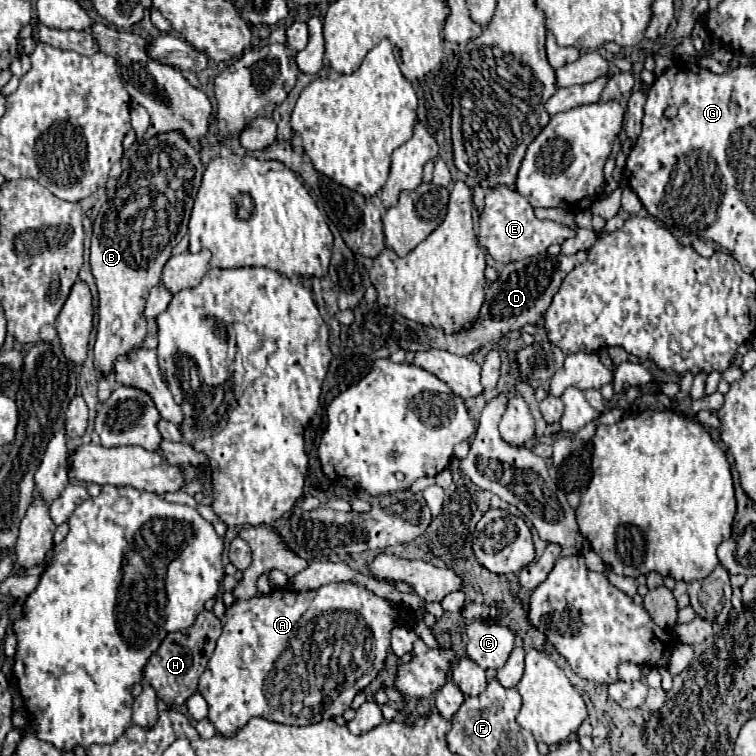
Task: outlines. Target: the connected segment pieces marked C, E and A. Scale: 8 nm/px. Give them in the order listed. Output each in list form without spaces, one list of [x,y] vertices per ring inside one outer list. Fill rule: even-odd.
[[[497,621],[467,625],[467,657],[483,669],[501,669],[513,651],[513,631]]]
[[[497,185],[485,191],[485,207],[479,215],[479,243],[497,263],[513,263],[525,257],[543,253],[551,243],[563,245],[565,239],[575,237],[577,229],[559,225],[555,221],[541,221],[533,215],[533,207],[505,185]]]
[[[329,583],[323,585],[315,591],[289,591],[289,589],[273,589],[269,595],[257,595],[249,601],[235,601],[233,607],[229,607],[225,611],[225,625],[223,625],[223,633],[217,641],[215,653],[209,659],[207,669],[203,671],[203,675],[199,677],[199,691],[201,695],[207,699],[209,705],[209,721],[213,723],[213,727],[217,729],[219,735],[223,737],[233,737],[241,727],[247,725],[249,719],[253,717],[265,717],[269,721],[275,723],[285,723],[285,725],[311,725],[311,723],[319,723],[321,719],[329,719],[335,715],[341,715],[353,701],[353,697],[365,689],[381,671],[381,667],[385,665],[385,657],[391,651],[389,647],[389,635],[391,635],[391,625],[395,621],[403,621],[403,623],[411,623],[413,615],[411,611],[403,609],[403,607],[395,607],[391,605],[387,599],[373,595],[371,591],[355,585],[355,583]]]

